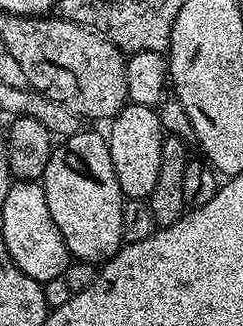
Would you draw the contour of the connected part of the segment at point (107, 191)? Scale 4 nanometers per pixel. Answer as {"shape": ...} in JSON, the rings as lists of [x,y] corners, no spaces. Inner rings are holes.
{"shape":[[[81,131],[65,138],[51,152],[40,183],[71,258],[105,263],[118,254],[124,244],[120,227],[124,194],[112,167],[110,142],[103,134]]]}

